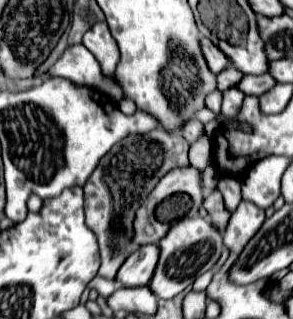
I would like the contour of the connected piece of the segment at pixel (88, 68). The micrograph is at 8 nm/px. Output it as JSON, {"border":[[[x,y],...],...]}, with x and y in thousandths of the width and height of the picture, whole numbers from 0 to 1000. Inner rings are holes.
{"border":[[[287,141],[232,147],[218,160],[218,172],[191,191],[191,204],[177,204],[171,229],[184,241],[246,248],[266,266],[280,260],[280,266],[341,279],[362,298],[375,298],[382,310],[396,310],[396,317],[410,317],[423,304],[396,241],[355,235],[348,216],[341,216],[341,197],[328,191],[328,179]]]}

